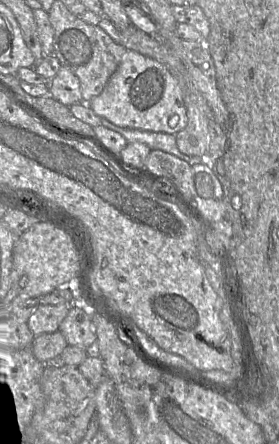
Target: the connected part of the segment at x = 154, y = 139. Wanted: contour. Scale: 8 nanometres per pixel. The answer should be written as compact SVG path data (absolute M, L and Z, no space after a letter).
M101 118L100 122L102 126L123 136L128 143L140 142L147 145L151 150L162 150L184 161L189 161L189 156L179 151L176 145L175 135L173 134L121 128L104 118Z

